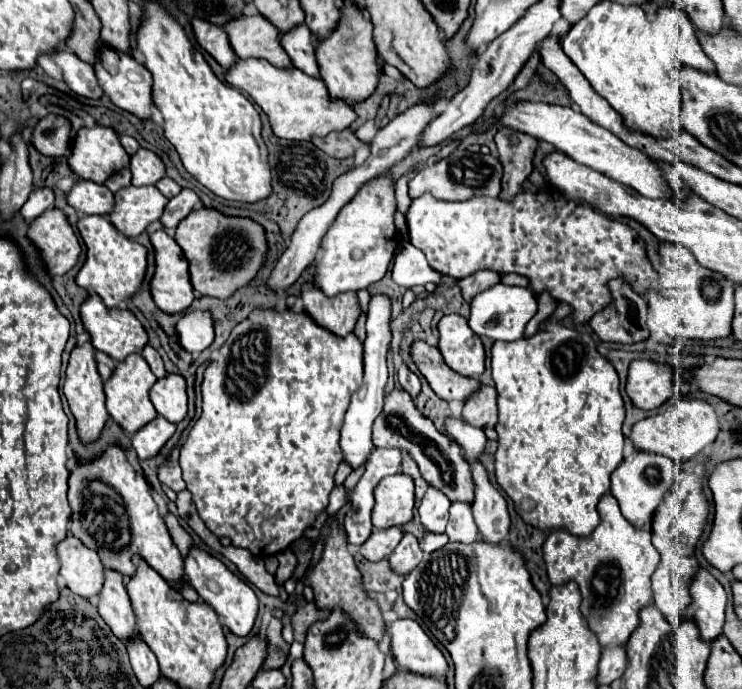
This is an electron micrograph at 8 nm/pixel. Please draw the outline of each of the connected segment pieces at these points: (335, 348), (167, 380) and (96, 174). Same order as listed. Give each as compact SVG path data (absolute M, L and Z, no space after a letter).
M256 309L252 311L252 317L248 317L248 321L242 321L240 325L236 325L236 329L232 329L228 341L218 349L216 357L204 371L202 415L180 449L180 467L184 473L186 489L192 493L192 501L198 509L200 519L216 537L228 537L234 547L248 549L256 557L270 557L288 549L298 537L302 537L302 533L314 523L316 515L328 507L328 497L334 489L334 473L340 465L340 429L344 423L348 401L352 393L360 387L364 373L362 367L362 345L356 335L340 339L334 333L328 333L326 329L316 325L306 313L294 313L290 309L280 313L270 309Z
M166 375L158 379L150 389L150 401L158 415L170 423L180 423L186 417L188 395L186 381L182 375Z
M82 127L76 133L68 165L80 179L96 183L106 181L116 169L128 167L128 153L122 149L118 135L110 127Z

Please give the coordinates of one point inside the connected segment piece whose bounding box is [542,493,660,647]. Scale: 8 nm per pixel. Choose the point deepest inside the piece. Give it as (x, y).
(612, 567)

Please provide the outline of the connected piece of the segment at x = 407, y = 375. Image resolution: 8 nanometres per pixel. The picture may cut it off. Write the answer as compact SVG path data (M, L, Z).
M406 365L398 367L398 383L402 385L404 391L410 393L412 399L416 399L420 395L420 379Z

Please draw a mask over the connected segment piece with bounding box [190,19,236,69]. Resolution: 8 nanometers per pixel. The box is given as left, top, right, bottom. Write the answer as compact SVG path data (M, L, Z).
M192 19L190 23L198 45L204 51L208 51L220 63L222 69L230 69L230 65L236 63L236 53L232 51L224 29L216 25L208 25L208 21L200 21L200 19Z

